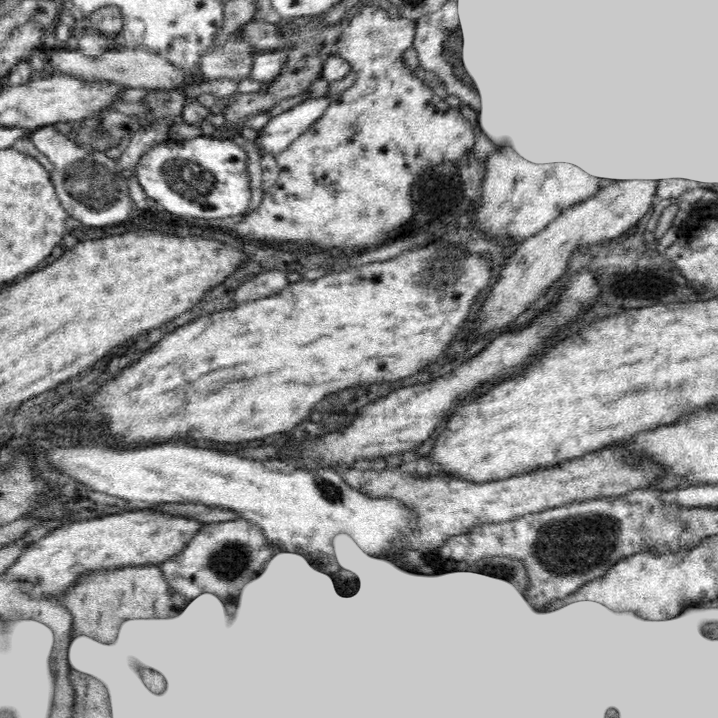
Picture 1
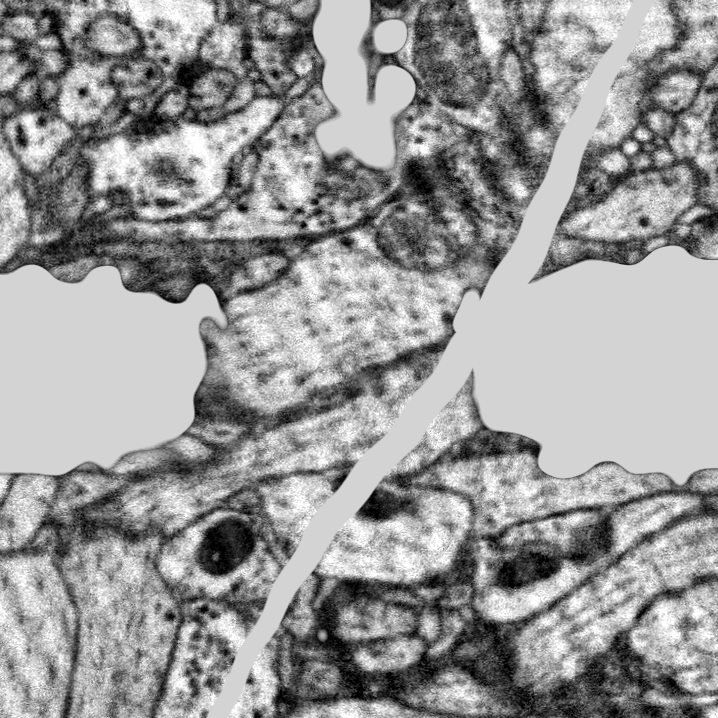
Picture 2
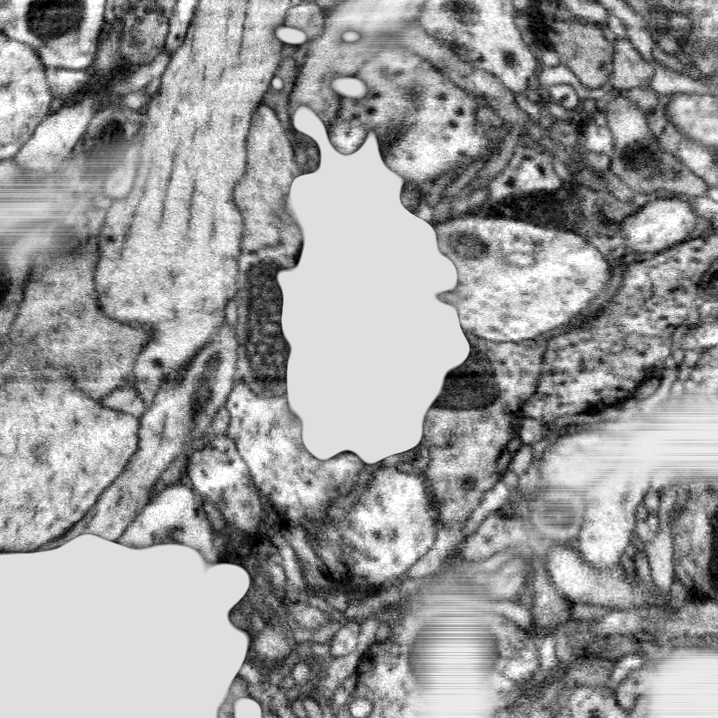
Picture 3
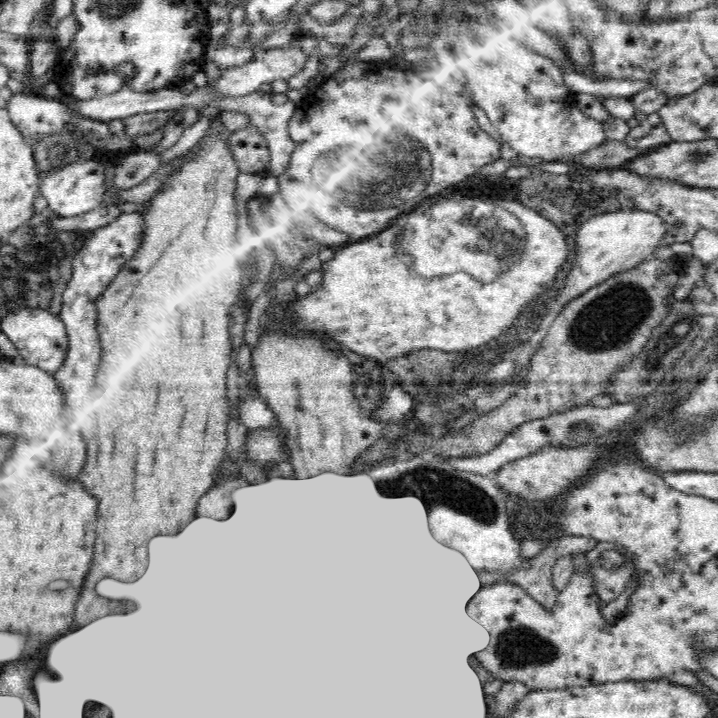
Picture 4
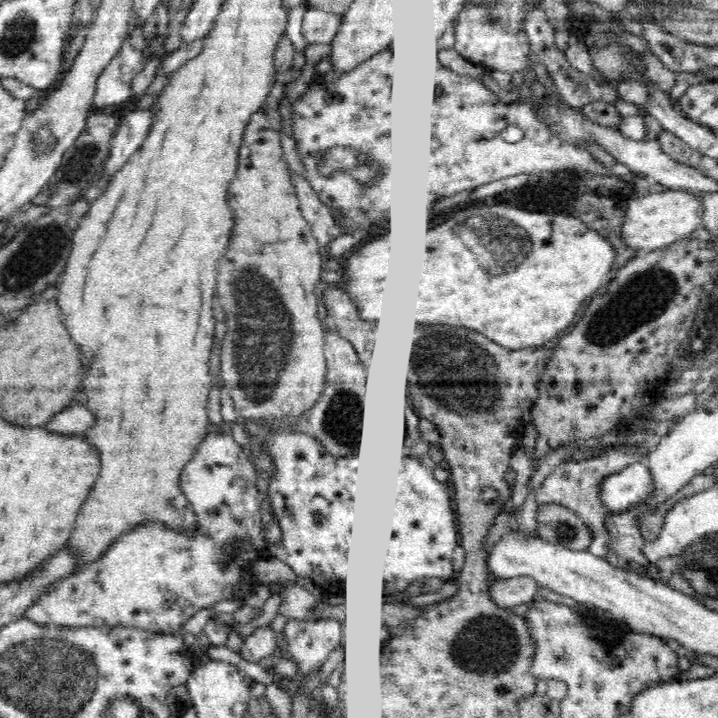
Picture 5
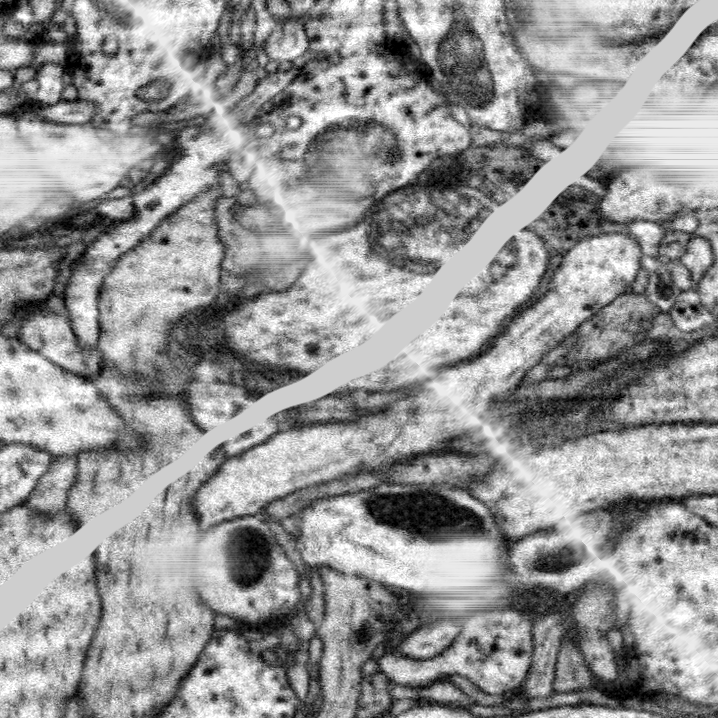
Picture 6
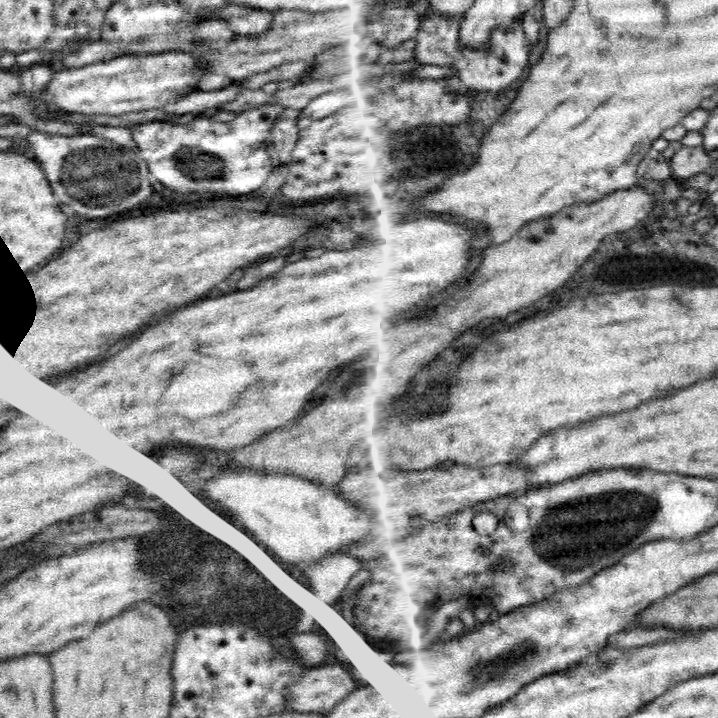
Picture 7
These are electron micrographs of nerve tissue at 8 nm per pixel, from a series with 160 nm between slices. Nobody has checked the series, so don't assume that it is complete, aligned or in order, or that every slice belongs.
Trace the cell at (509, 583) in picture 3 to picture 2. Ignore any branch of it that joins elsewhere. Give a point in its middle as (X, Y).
(383, 659)

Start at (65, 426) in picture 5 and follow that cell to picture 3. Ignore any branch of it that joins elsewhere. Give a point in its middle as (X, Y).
(128, 400)

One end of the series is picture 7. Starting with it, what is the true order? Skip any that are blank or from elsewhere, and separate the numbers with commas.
7, 1, 2, 6, 4, 5, 3

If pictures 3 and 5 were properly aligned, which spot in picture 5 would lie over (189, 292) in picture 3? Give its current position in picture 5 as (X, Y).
(167, 287)

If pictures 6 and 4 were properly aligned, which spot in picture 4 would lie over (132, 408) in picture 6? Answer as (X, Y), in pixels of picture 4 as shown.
(139, 403)

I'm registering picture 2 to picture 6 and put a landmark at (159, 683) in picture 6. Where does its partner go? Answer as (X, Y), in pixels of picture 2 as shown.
(134, 658)

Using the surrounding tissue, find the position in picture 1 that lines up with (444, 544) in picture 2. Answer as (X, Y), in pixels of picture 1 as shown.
(421, 535)

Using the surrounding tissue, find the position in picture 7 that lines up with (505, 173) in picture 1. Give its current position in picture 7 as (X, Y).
(519, 151)

